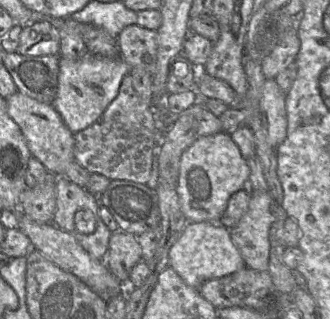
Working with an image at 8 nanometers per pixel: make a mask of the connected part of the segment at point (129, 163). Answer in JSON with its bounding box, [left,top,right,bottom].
[74,75,157,184]

